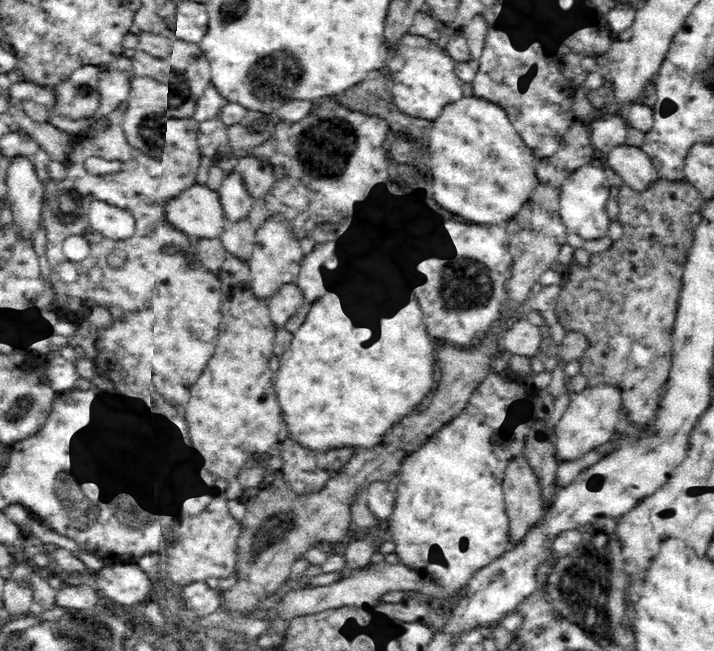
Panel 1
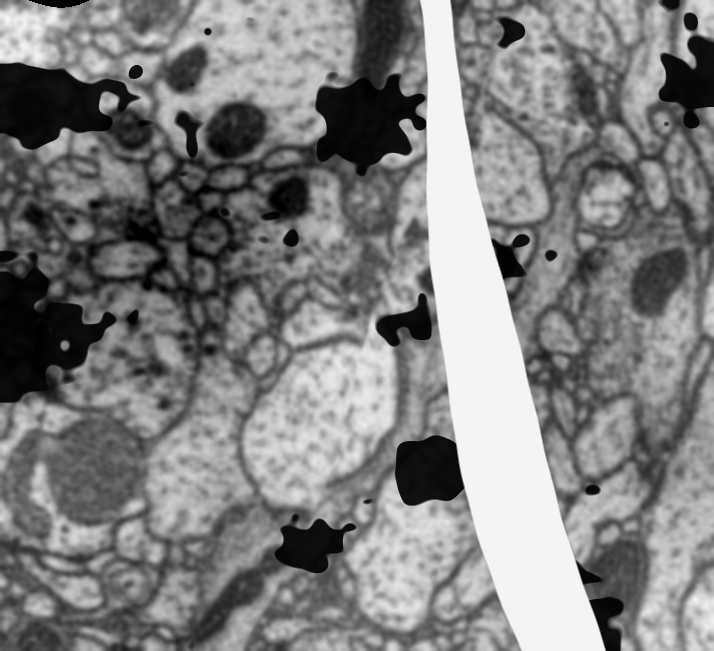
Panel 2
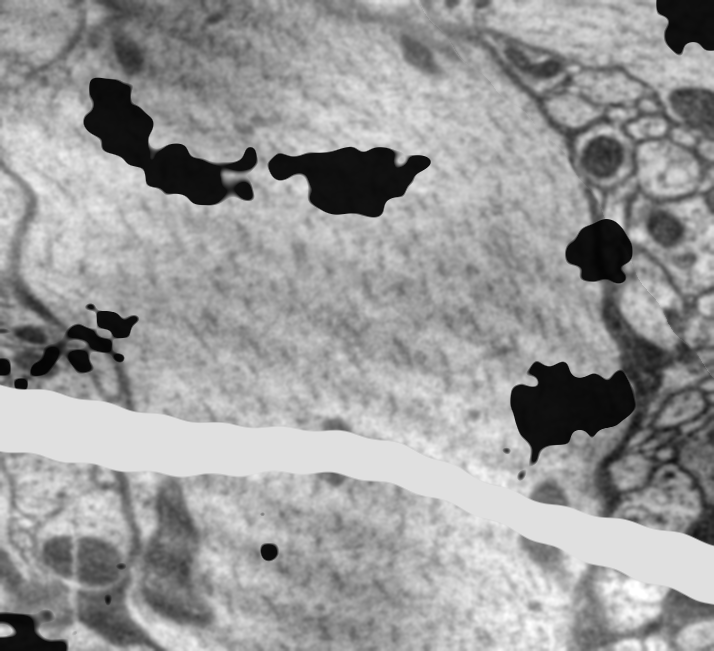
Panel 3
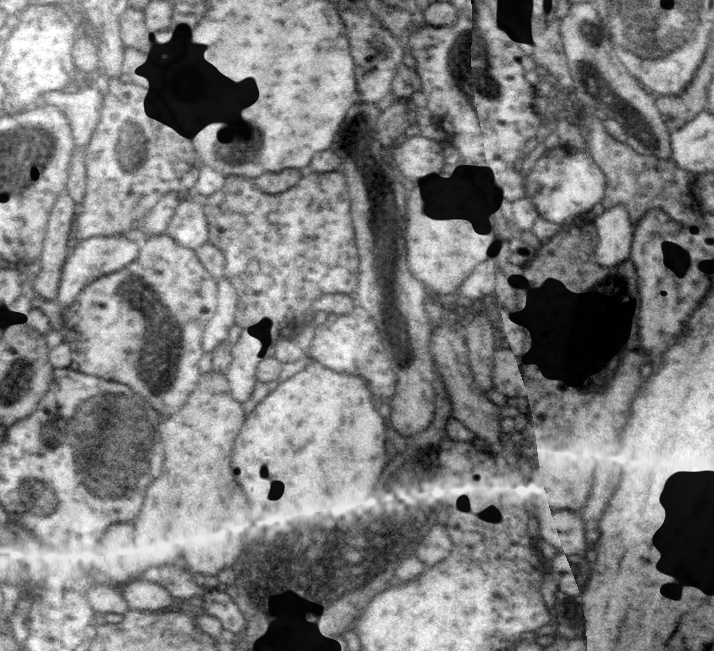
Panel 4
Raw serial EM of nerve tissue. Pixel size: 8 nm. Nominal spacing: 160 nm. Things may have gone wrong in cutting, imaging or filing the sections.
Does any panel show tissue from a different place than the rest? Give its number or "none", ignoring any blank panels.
3

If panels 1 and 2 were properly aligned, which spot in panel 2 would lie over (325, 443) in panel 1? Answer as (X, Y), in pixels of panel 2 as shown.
(302, 488)

